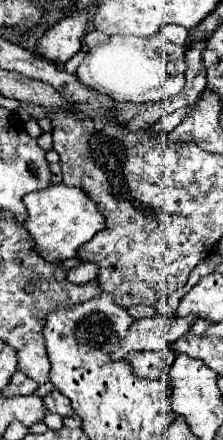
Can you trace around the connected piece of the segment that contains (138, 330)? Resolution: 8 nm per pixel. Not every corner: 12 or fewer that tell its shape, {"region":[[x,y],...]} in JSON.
{"region":[[196,318],[136,320],[118,350],[162,350],[188,332]]}

